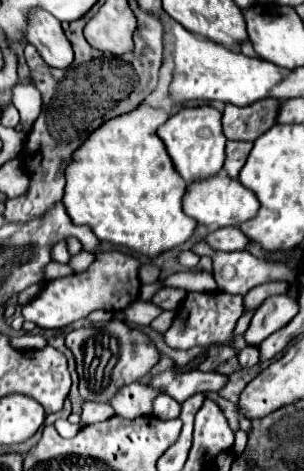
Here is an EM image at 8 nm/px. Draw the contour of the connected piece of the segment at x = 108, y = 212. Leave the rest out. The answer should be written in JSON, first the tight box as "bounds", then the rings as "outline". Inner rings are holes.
{"bounds":[62,105,198,257],"outline":[[[140,105],[134,113],[116,117],[114,121],[102,125],[102,129],[96,129],[90,135],[90,141],[74,153],[74,161],[66,171],[66,191],[62,197],[74,225],[88,225],[100,241],[124,245],[146,257],[158,257],[164,251],[184,245],[192,237],[198,223],[182,211],[186,183],[178,177],[162,139],[156,135],[156,129],[166,123],[168,117],[170,115],[164,109]]]}

